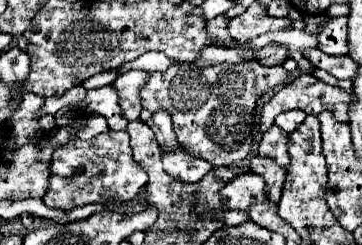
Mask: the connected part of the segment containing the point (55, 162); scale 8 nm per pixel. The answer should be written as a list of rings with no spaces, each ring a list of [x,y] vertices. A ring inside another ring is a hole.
[[[107,131],[107,133],[95,135],[91,141],[71,141],[67,145],[61,145],[53,153],[49,167],[51,167],[51,179],[49,179],[45,199],[41,201],[51,209],[61,209],[61,211],[71,211],[75,207],[109,201],[115,197],[121,201],[131,201],[141,191],[141,187],[147,183],[147,173],[131,157],[131,145],[129,145],[127,131]]]

